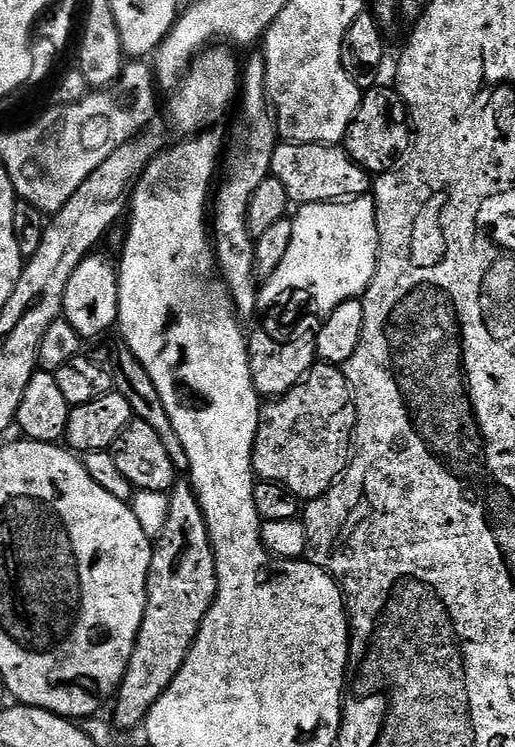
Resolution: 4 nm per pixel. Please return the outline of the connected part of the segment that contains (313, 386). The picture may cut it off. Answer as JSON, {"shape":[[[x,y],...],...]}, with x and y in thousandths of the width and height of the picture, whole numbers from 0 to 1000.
{"shape":[[[616,485],[553,530],[522,534],[507,545],[489,598],[489,631],[507,644],[544,648],[584,671],[616,669],[641,657],[676,628],[689,577],[691,544],[683,539],[683,515],[666,491]]]}

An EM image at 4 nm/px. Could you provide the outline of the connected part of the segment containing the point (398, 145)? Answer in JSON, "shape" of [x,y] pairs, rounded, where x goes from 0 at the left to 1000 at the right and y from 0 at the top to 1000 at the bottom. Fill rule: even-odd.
{"shape":[[[732,115],[713,119],[701,127],[699,141],[680,163],[676,178],[668,181],[664,197],[676,210],[709,230],[744,233],[771,224],[779,210],[798,199],[802,186],[804,177],[796,170],[792,145],[784,141],[777,124],[761,115]]]}

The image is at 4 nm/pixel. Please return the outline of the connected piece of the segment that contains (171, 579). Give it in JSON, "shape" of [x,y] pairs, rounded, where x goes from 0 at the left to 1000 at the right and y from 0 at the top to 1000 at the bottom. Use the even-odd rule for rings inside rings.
{"shape":[[[344,645],[334,649],[324,667],[326,692],[311,716],[301,719],[295,735],[276,838],[268,843],[241,912],[221,933],[221,969],[233,977],[270,976],[278,971],[295,942],[315,934],[353,886],[365,880],[396,825],[412,814],[419,799],[419,748],[381,659],[371,647]]]}

